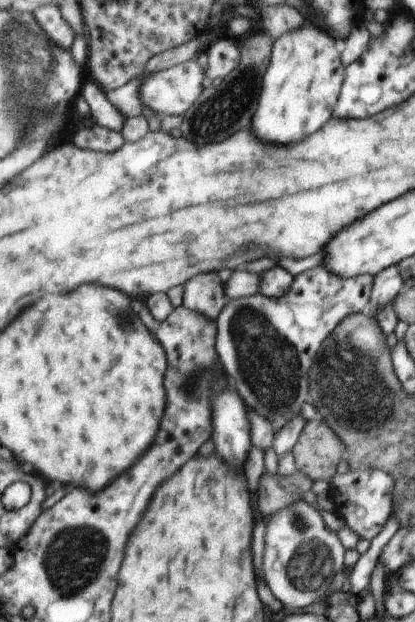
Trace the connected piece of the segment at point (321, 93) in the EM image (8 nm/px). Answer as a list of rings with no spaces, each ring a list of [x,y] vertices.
[[[309,22],[283,33],[273,40],[270,62],[262,76],[258,94],[259,114],[251,122],[251,130],[263,142],[291,144],[325,124],[338,100],[337,92],[344,81],[343,66],[335,41]]]

